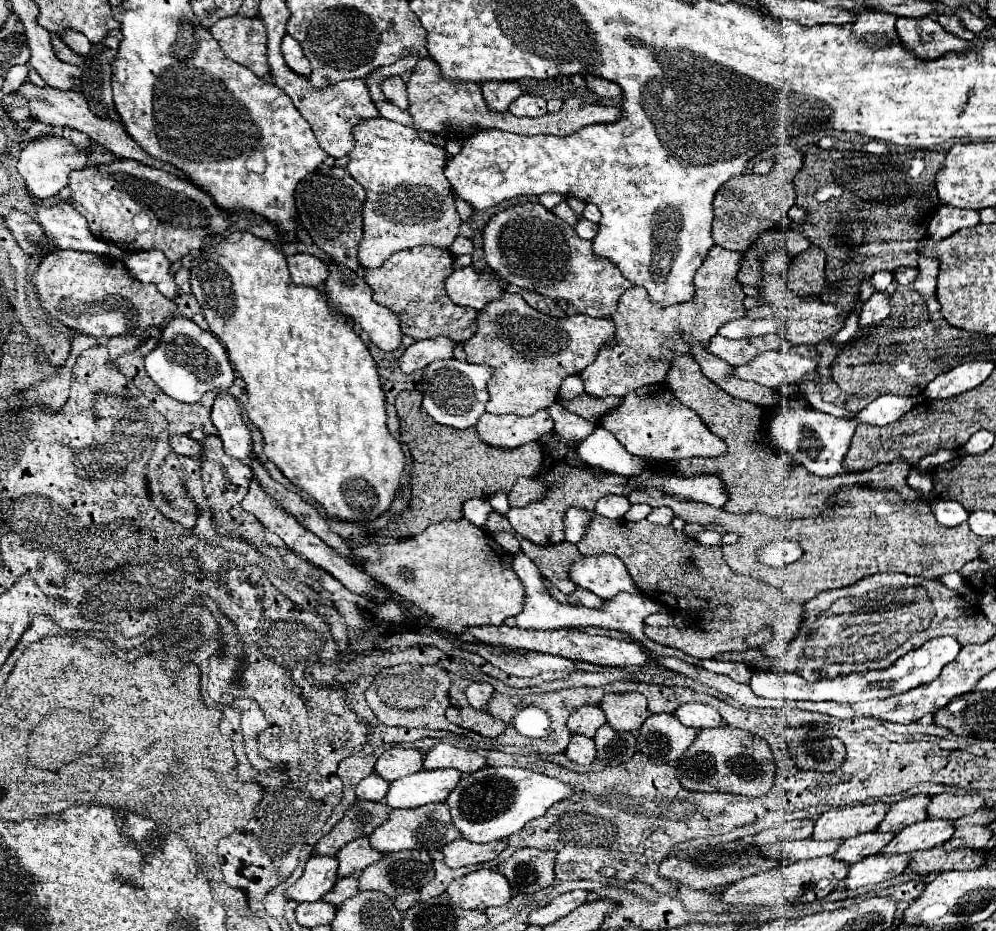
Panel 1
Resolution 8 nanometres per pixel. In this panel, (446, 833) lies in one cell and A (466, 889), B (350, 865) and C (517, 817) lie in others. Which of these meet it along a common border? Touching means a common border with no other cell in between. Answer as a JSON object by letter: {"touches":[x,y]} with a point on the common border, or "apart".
{"A":"apart","B":{"touches":[374,847]},"C":{"touches":[452,819]}}

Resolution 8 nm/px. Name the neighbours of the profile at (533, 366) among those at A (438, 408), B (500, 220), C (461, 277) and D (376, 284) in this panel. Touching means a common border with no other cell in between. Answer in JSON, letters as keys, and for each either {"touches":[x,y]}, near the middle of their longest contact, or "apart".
{"A":{"touches":[487,380]},"B":{"touches":[589,315]},"C":{"touches":[492,301]},"D":{"touches":[475,330]}}

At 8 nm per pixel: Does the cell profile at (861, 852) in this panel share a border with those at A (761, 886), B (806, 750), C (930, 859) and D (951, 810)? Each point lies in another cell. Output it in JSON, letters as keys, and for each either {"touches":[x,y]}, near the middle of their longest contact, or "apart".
{"A":{"touches":[841,859]},"B":"apart","C":"apart","D":"apart"}

